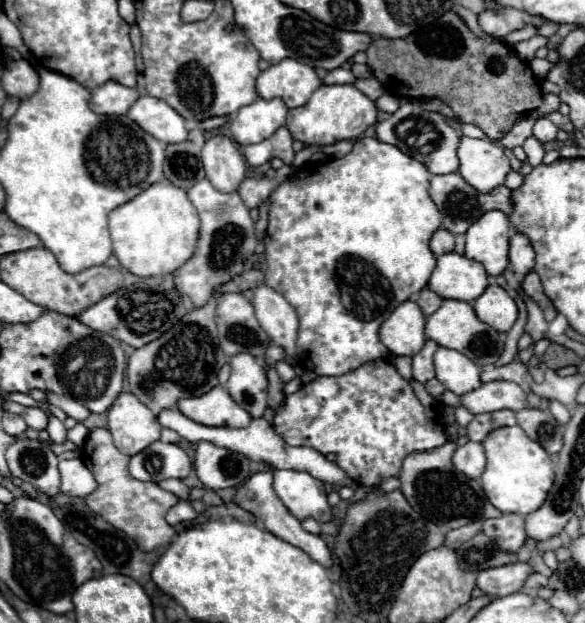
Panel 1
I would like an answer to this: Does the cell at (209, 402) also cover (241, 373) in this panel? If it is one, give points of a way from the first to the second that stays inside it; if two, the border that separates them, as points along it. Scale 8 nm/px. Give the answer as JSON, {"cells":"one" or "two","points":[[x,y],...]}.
{"cells":"two","points":[[225,386],[230,397],[242,409],[248,411],[253,418]]}

